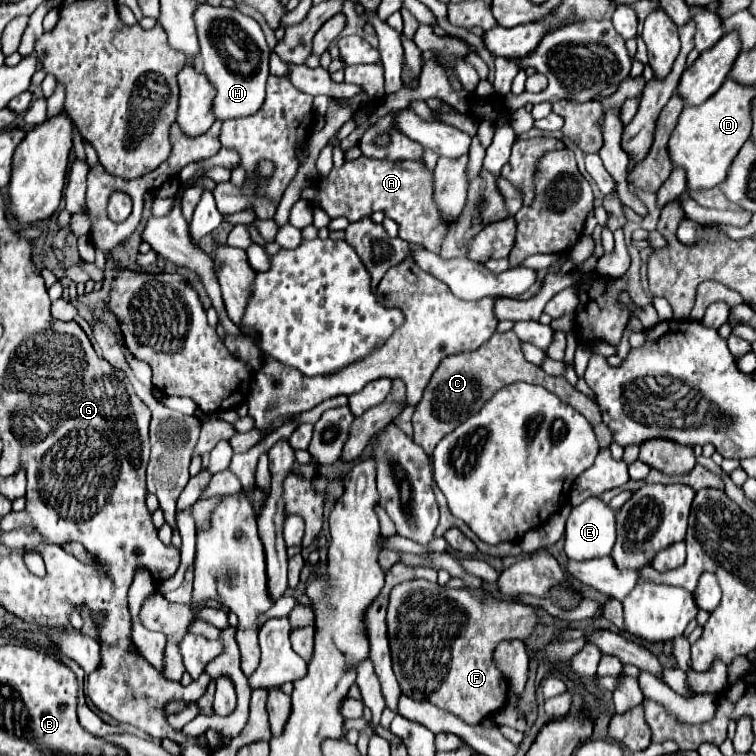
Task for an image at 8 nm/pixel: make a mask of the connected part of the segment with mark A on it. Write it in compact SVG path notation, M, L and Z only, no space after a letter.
M361 156L346 161L342 168L332 168L326 178L318 178L306 186L300 198L318 202L320 208L330 216L344 216L348 222L358 222L374 212L384 212L398 224L398 236L410 244L422 244L426 250L440 254L442 240L452 222L442 220L442 212L434 202L434 176L418 160L379 160Z

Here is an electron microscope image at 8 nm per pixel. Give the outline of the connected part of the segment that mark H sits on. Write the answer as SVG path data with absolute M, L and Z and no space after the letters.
M200 4L200 8L194 14L194 20L200 38L202 68L208 80L216 86L216 98L214 98L216 120L242 118L258 112L266 96L266 78L270 60L270 48L264 40L260 24L234 8L222 8L222 6L214 8L208 4Z

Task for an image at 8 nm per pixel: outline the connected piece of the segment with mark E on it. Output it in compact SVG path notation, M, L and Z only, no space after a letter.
M588 498L572 508L564 536L564 550L570 560L608 556L610 546L614 546L614 538L614 510L600 498Z

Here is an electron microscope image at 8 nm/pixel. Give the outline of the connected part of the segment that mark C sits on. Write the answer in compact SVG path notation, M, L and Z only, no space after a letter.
M510 330L510 332L504 332L504 334L496 332L490 340L486 340L474 352L452 354L452 356L446 356L440 362L440 366L436 368L428 386L424 388L424 396L418 402L418 406L414 410L414 416L412 416L414 442L418 446L422 446L424 452L430 456L434 446L446 434L450 434L458 424L462 424L472 414L476 414L492 398L492 394L496 394L500 388L504 388L508 384L514 384L514 382L528 382L528 384L544 386L548 392L556 394L562 402L566 402L568 406L574 406L574 410L578 410L592 426L602 422L598 404L592 402L582 392L578 392L576 388L572 388L566 378L562 378L562 376L552 378L552 376L544 374L542 368L526 362L524 354L522 354L522 348L520 348L520 340Z

